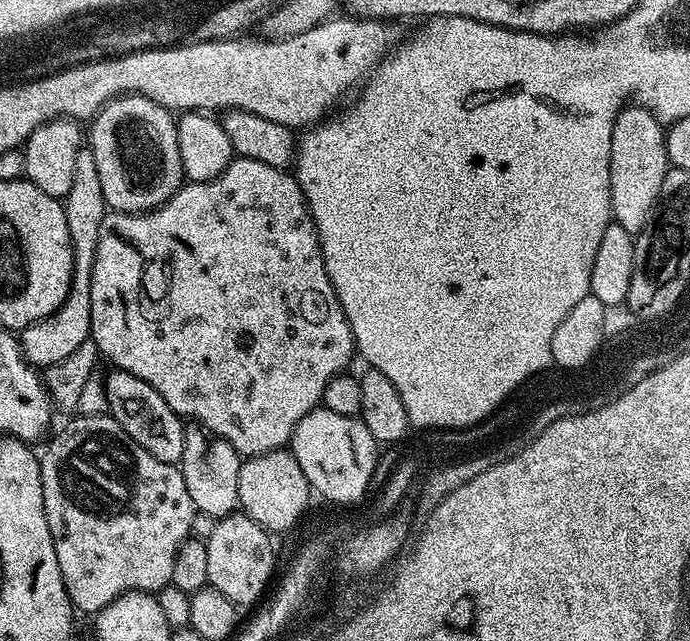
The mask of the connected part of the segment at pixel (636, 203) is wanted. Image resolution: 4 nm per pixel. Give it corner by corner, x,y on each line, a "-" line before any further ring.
625,106
614,122
608,141
608,202
611,219
622,226
622,230
633,234
641,232
652,217
670,167
665,135
665,125
649,108

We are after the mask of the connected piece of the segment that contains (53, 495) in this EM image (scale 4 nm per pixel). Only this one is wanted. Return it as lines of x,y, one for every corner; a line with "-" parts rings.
110,414
101,416
77,415
70,421
56,437
48,444
48,449
40,456
40,473
42,474
42,498
46,518
50,526
50,534
54,538
54,554
58,554
58,570
62,570
62,582
68,591
68,597
72,600
73,609
77,613
89,612
95,614
103,610
114,598
118,598
123,592
150,592
159,593
160,589
169,587
174,574
174,558
178,554
180,544
189,539
192,528
192,519
198,516
190,493
186,491
186,478
182,478
179,467
175,464
167,464
158,458
154,458
122,426
118,426
116,419

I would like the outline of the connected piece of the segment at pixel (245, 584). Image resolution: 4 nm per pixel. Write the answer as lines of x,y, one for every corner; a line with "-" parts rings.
240,510
233,512
231,516
219,517
213,524
216,525
213,526
212,533
206,536
208,584
222,590
222,594
226,594
226,598
230,598
230,602
238,606
255,605
272,576
272,567
276,564
276,556
272,553
273,537
262,525

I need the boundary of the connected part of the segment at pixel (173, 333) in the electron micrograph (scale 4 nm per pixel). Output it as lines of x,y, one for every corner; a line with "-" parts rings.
242,156
233,158
230,166
226,166
226,170
222,170
222,174
218,174
218,178
214,178
210,182
202,182
201,184
185,183
165,204
160,205
159,208
152,209
150,212
109,211
102,218
102,230
98,230
94,270
92,271
92,281
90,282
90,322
92,323
92,335
90,338
97,344
99,355
104,360
105,358
108,359
112,363
111,367
113,369
134,374
134,378
142,378
142,382
154,386
154,390
158,390
158,394
162,394
162,398
166,398
166,406
170,406
170,410
174,410
185,421
195,422
199,427
211,433
213,437
228,440
230,446
234,446
234,450
239,452
241,457
244,458
283,449
291,441
292,431
296,429
300,419
306,414
310,414
310,410
321,407
326,386
335,376
341,375
347,369
344,367
351,362
352,356
354,360
354,353
356,352
356,343
352,337
350,322
338,302
338,294
334,294
334,286
328,277
328,266
322,258
320,239
316,233
317,229
312,221
312,216
308,212
308,204
304,201
304,195
300,186
295,175
285,174
281,169
274,166
266,166
266,162
258,162
257,160
251,160

